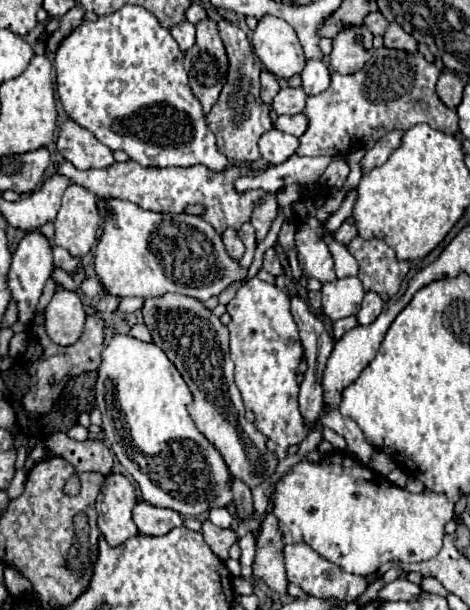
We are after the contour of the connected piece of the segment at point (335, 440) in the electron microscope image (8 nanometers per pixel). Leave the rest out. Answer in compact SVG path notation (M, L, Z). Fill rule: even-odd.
M322 428L322 434L324 434L324 438L326 438L334 448L338 448L338 450L346 450L346 440L344 440L342 436L338 436L334 430L330 430L330 428Z

